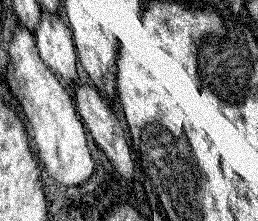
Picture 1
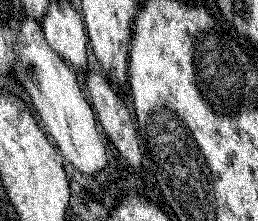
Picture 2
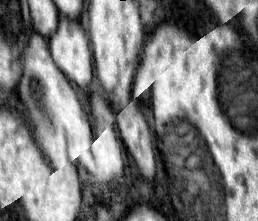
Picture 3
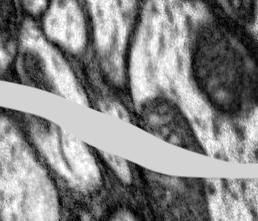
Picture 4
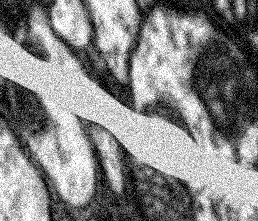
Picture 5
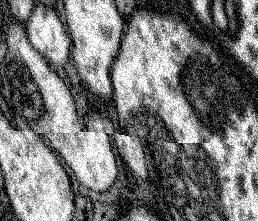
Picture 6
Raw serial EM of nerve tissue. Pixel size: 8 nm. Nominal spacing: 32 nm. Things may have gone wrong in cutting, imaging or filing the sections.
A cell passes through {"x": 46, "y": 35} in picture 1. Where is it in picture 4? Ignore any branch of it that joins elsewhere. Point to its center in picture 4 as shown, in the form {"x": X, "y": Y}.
{"x": 63, "y": 23}

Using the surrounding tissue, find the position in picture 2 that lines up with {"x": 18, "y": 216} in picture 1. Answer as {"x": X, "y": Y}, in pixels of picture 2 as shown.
{"x": 46, "y": 191}

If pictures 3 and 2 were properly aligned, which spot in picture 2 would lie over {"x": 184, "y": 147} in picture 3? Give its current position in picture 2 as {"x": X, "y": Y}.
{"x": 167, "y": 136}

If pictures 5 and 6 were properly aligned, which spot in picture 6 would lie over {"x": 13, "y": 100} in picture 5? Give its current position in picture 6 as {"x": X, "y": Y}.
{"x": 8, "y": 88}

